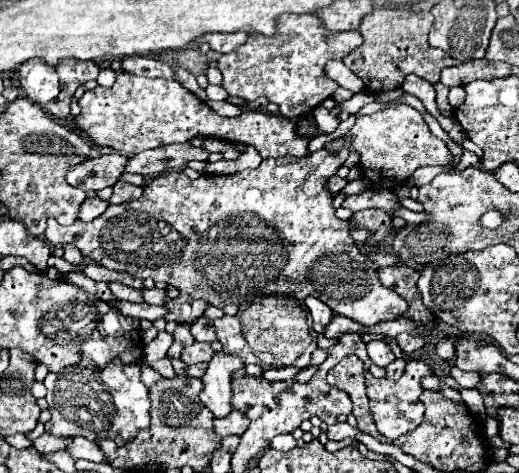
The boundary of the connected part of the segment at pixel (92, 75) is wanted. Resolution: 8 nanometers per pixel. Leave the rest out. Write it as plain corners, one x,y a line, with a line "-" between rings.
33,58
29,62
23,62
17,70
17,80
19,80
19,86
23,88
25,96
29,100
33,100
35,104
39,104
43,110
47,110
51,116
55,118
61,118
61,120
67,120
71,118
71,112
69,112
69,104
71,104
71,98
75,94
75,88
83,86
88,81
96,80
99,75
99,66
93,62
93,60
63,60
59,62
57,68
41,62
41,58

